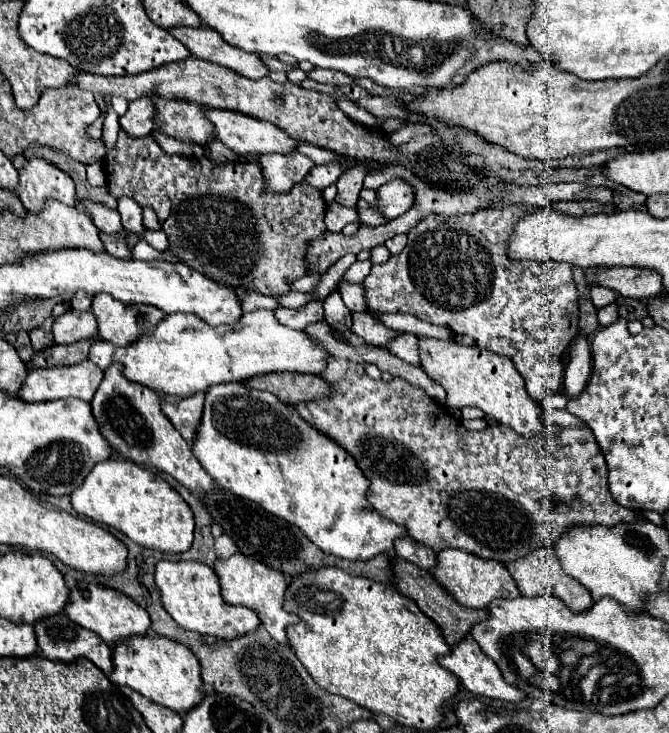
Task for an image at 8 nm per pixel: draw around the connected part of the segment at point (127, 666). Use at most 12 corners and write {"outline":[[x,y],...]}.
{"outline":[[163,636],[113,646],[109,680],[179,714],[203,696],[193,652]]}

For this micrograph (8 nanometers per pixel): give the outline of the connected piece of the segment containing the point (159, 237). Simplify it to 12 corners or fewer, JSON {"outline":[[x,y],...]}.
{"outline":[[147,230],[145,242],[155,250],[169,248],[167,236]]}

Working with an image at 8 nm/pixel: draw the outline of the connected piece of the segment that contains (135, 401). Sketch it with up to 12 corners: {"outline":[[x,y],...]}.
{"outline":[[113,362],[91,400],[127,460],[195,494],[217,488],[161,412],[157,392]]}

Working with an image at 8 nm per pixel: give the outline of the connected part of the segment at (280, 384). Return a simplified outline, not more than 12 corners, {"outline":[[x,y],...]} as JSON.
{"outline":[[269,372],[243,382],[285,404],[327,396],[313,374]]}

